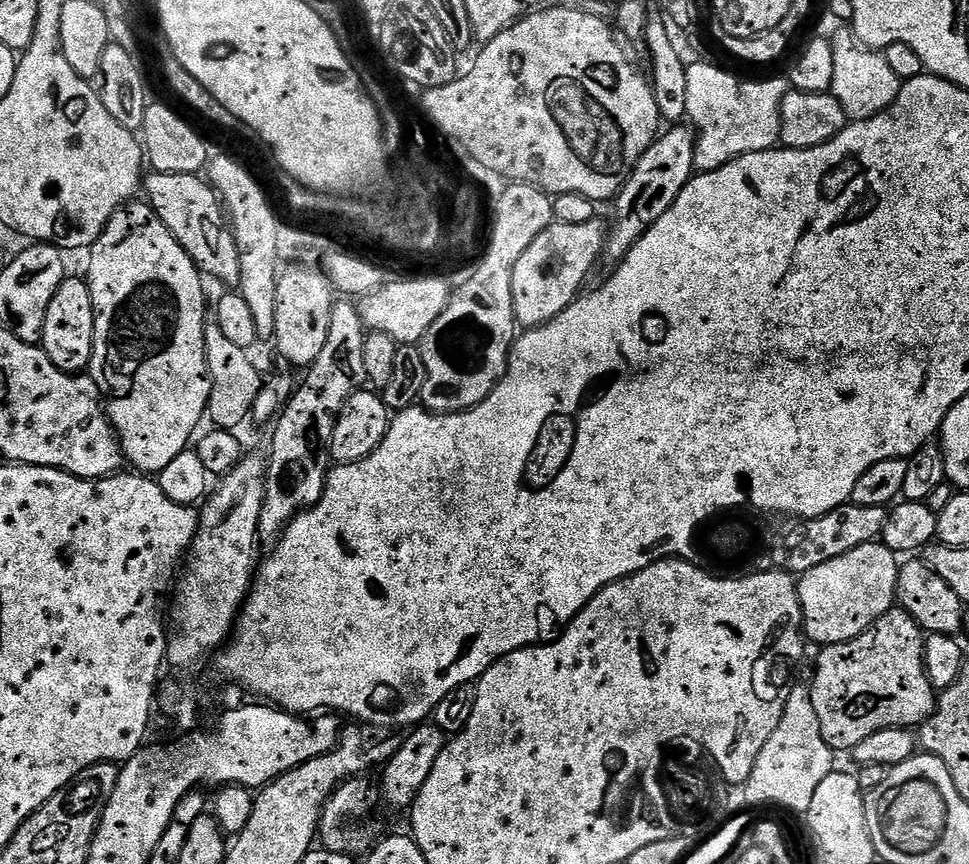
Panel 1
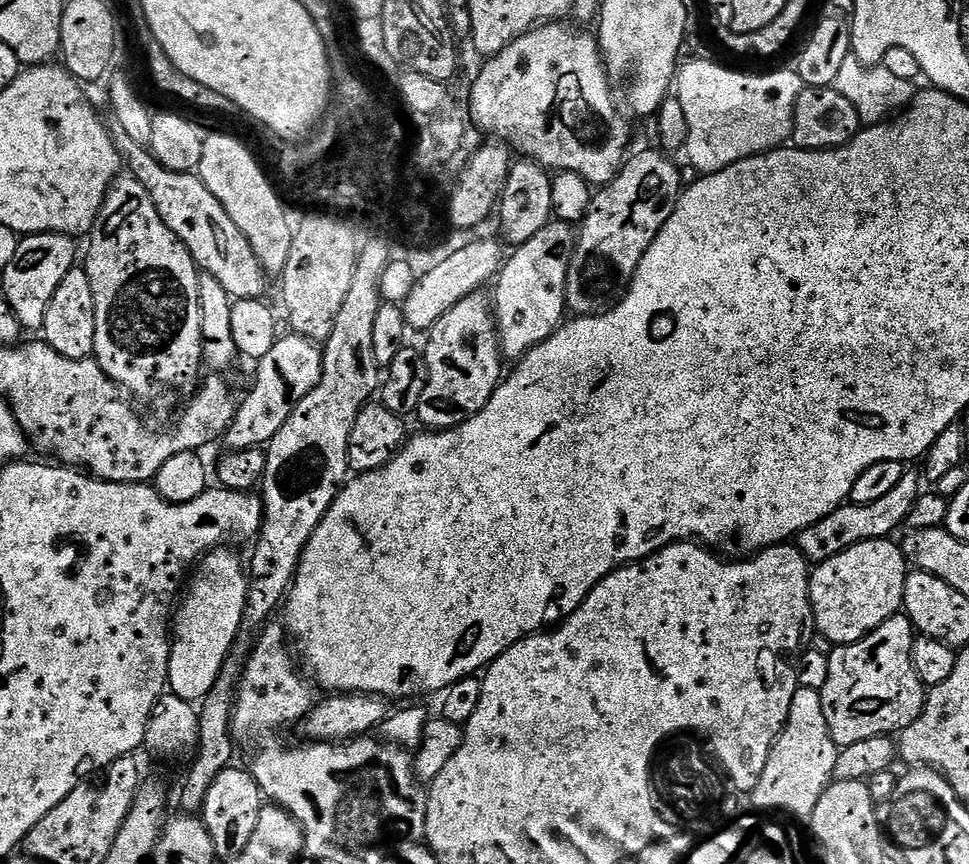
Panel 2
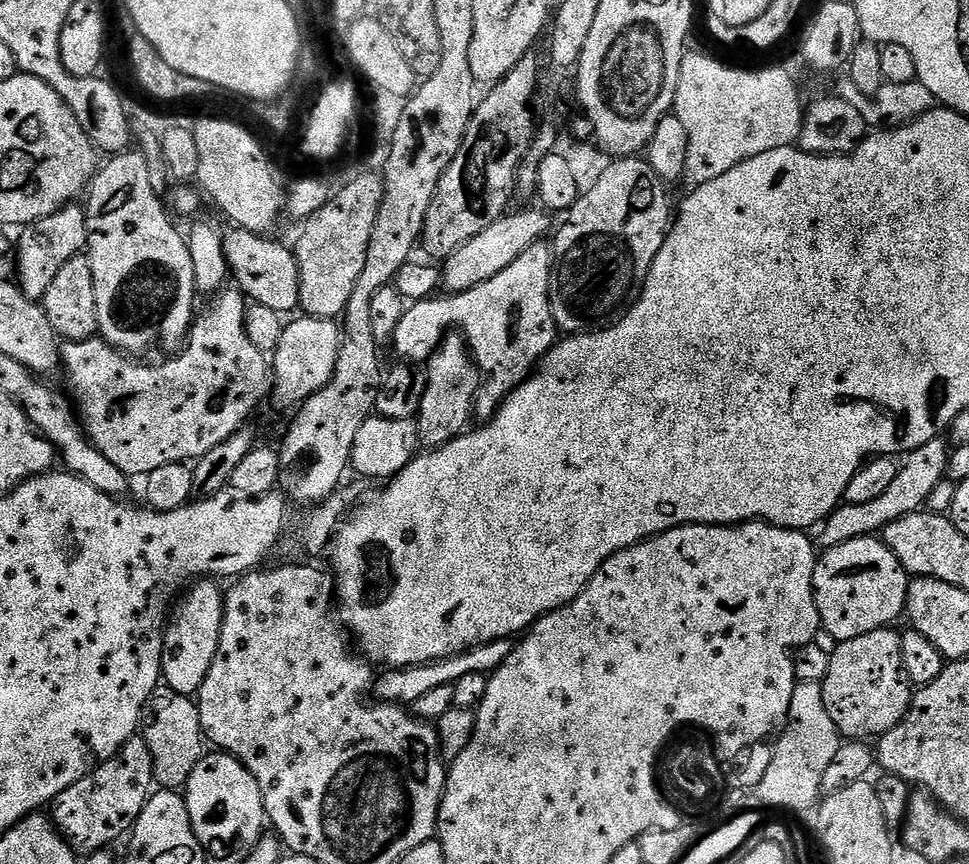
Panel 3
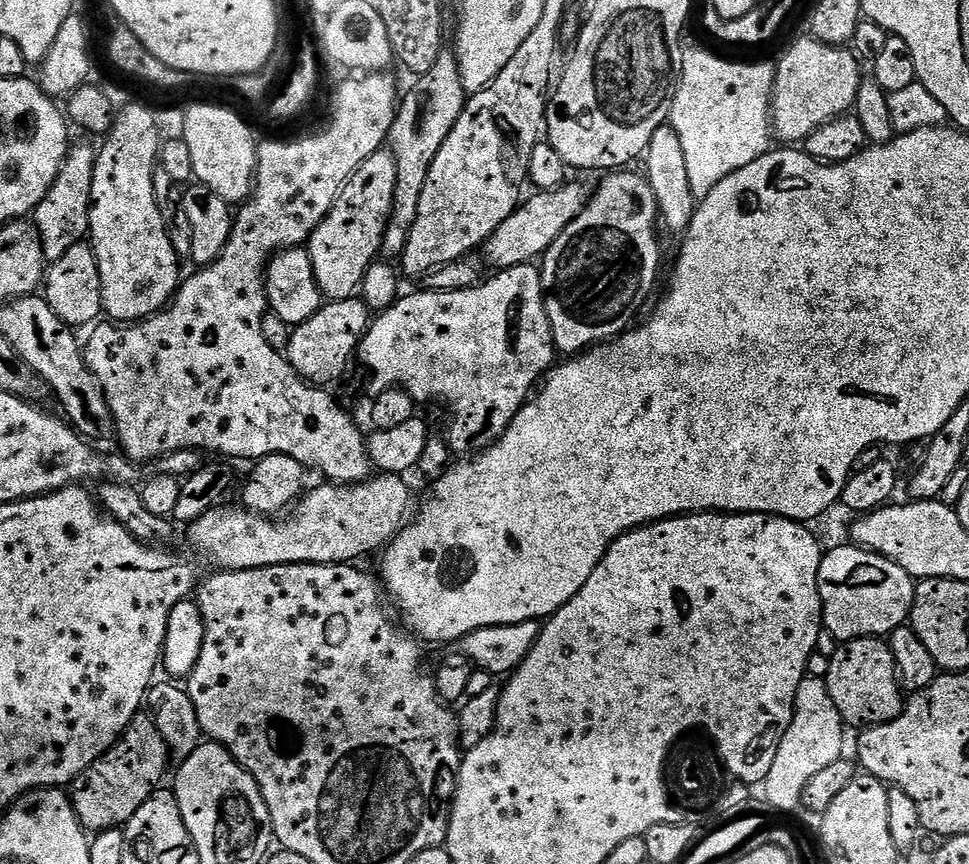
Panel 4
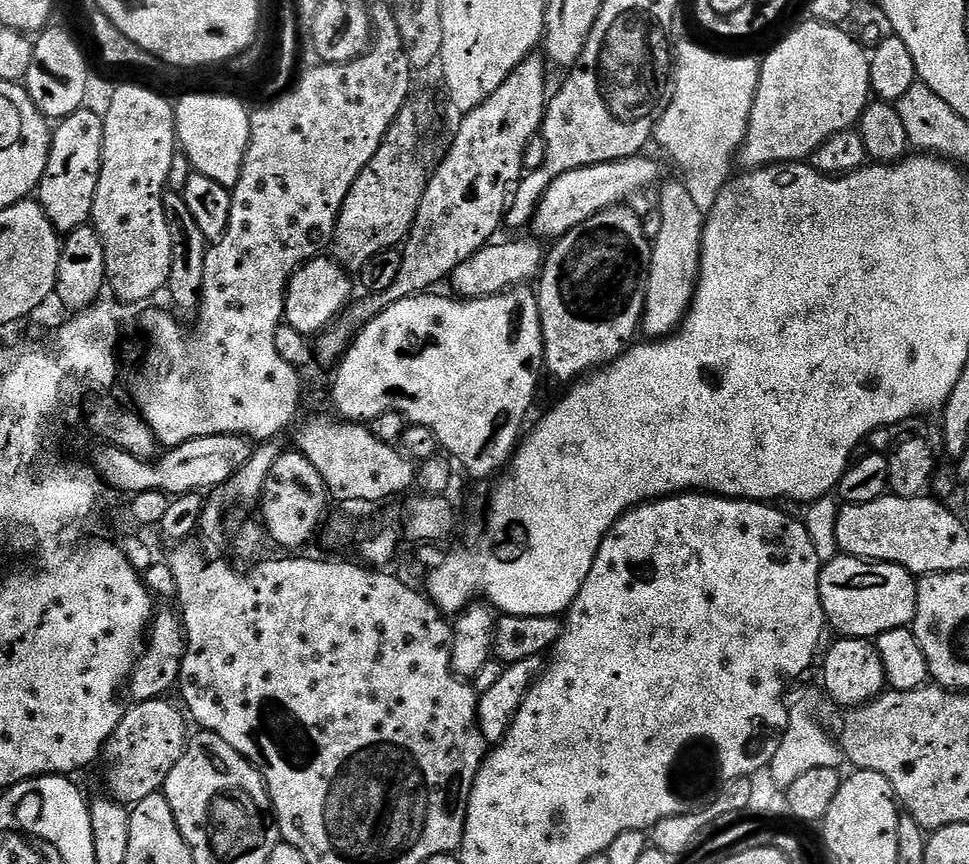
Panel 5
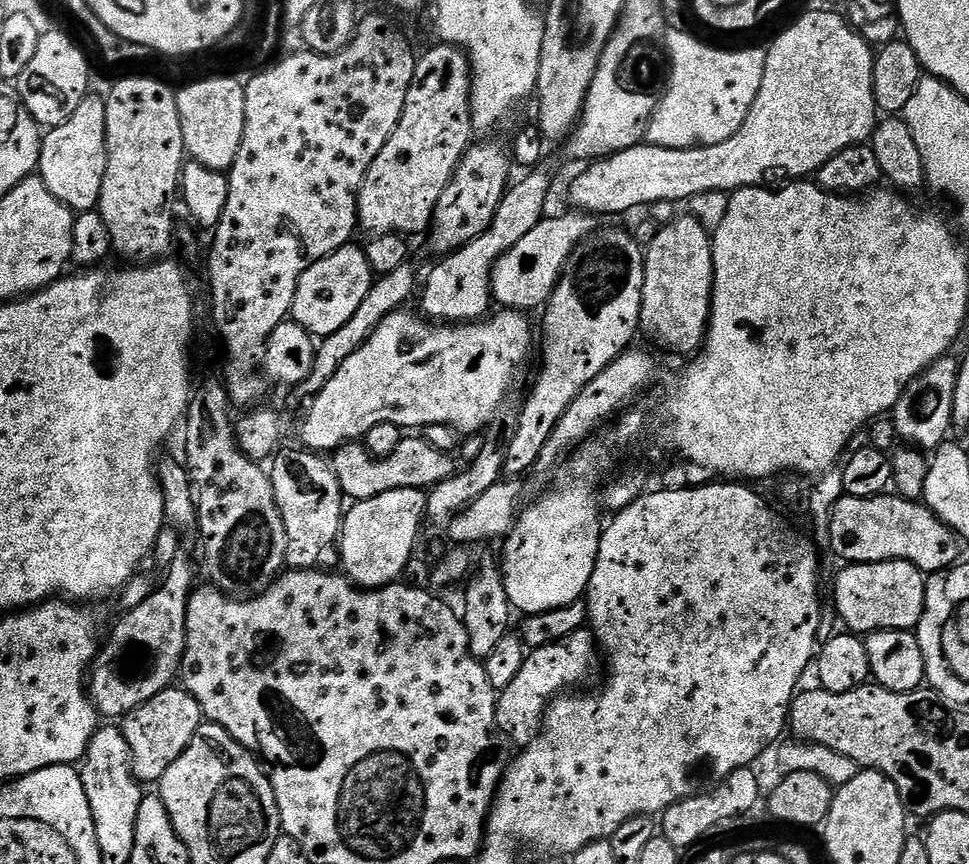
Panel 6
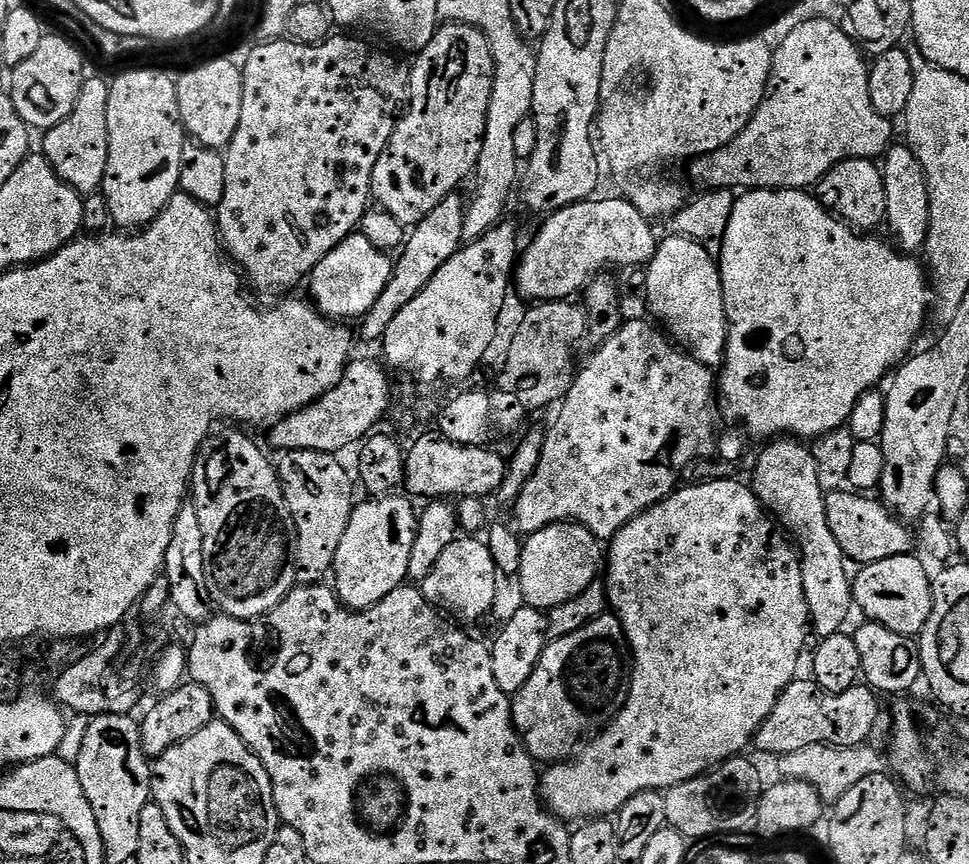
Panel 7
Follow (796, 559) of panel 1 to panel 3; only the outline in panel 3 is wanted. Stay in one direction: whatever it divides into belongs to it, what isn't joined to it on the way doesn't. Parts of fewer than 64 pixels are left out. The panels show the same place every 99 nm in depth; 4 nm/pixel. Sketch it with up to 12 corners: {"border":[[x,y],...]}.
{"border":[[949,441],[907,453],[865,504],[841,503],[819,529],[829,549],[876,536],[927,505],[946,479]]}

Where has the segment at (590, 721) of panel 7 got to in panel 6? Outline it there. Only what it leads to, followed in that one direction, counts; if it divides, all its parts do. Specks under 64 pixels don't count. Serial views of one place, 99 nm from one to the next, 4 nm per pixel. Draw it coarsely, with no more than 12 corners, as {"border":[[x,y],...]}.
{"border":[[587,627],[525,655],[496,697],[496,726],[520,750],[544,712],[591,674]]}

